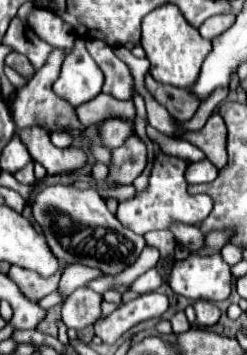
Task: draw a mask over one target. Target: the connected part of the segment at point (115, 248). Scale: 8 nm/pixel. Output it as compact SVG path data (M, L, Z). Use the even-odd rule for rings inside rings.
M46 185L36 193L32 203L34 221L42 227L54 255L64 263L82 263L116 275L138 259L146 241L142 235L126 229L106 207L100 193L92 187L78 189L74 185Z

